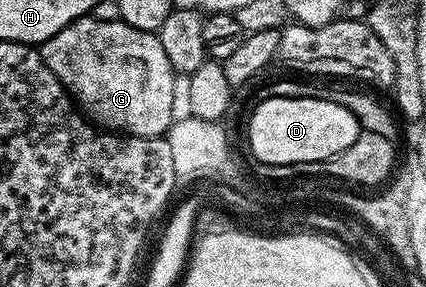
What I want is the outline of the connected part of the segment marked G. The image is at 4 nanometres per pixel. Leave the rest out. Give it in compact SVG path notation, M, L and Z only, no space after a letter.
M84 17L65 25L61 33L53 33L53 37L49 37L38 48L38 52L92 124L124 136L158 139L167 135L173 124L170 114L173 83L177 73L169 65L169 57L165 57L165 49L161 49L161 41L156 32L133 28L122 19L95 20Z

